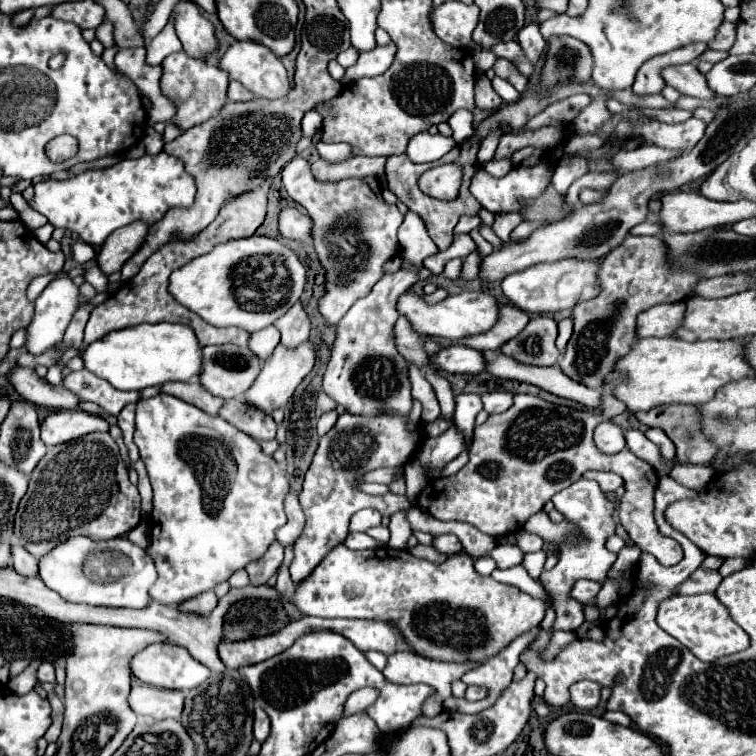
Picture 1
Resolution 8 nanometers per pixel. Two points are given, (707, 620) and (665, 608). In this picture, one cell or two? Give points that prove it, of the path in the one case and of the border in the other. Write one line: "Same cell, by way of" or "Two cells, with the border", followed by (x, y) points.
Same cell, by way of (666, 617), (661, 612)

